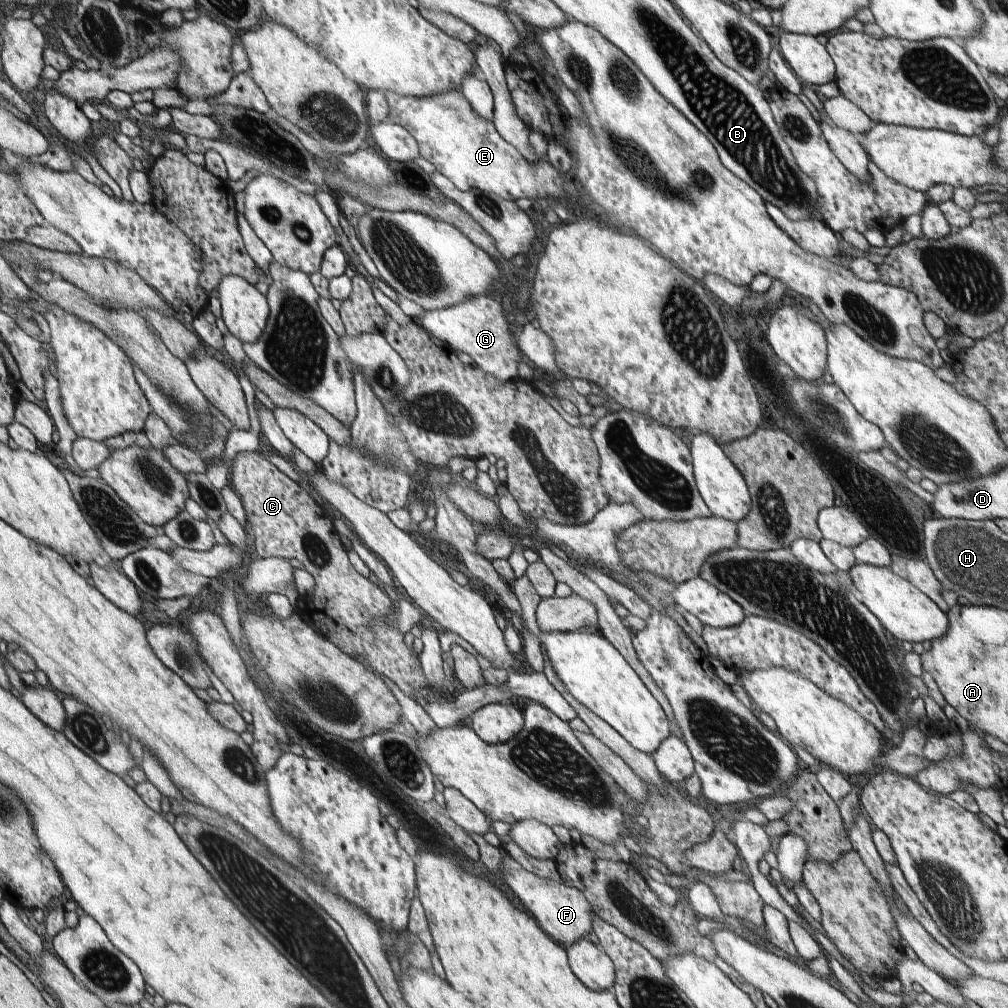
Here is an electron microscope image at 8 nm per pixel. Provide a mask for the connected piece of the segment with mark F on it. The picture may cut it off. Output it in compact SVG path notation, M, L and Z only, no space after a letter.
M504 856L504 860L501 858L499 867L503 872L505 883L526 906L526 910L533 916L538 926L545 930L546 934L550 934L556 942L562 942L563 946L570 946L570 944L578 942L580 938L587 938L588 932L592 930L595 912L582 891L575 887L565 886L562 881L554 882L553 879L537 876L532 871L525 870L510 856Z

